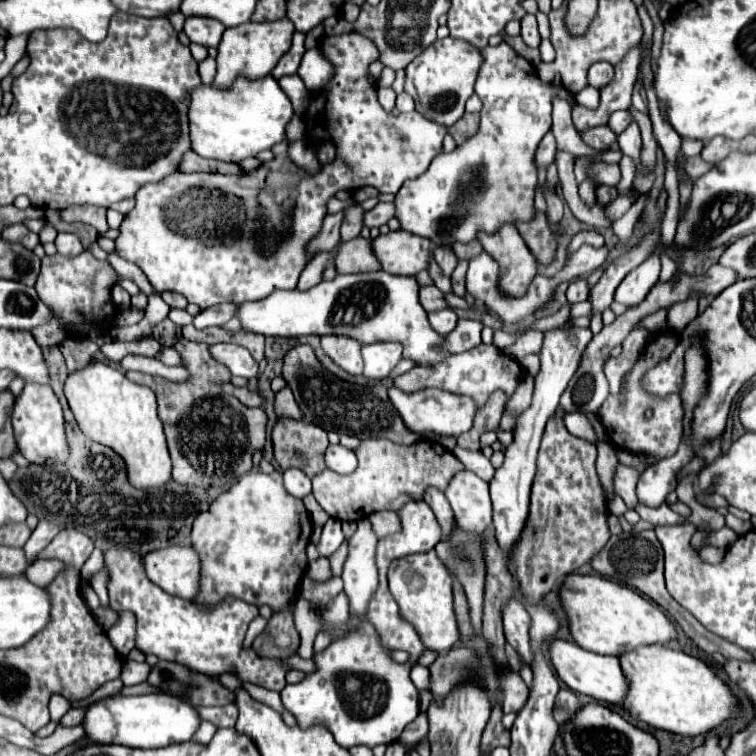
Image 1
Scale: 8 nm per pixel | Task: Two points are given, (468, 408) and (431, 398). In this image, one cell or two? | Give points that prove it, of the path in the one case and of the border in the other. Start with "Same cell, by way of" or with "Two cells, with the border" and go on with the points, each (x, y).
Same cell, by way of (466, 409), (442, 413)

